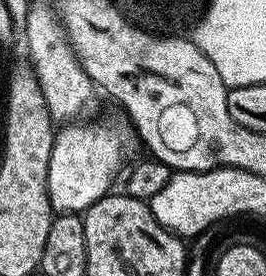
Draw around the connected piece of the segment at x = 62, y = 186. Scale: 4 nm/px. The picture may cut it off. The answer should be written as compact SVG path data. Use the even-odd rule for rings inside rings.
M70 122L53 136L53 152L49 162L49 200L57 213L84 213L95 201L110 194L113 178L121 167L121 131L105 123Z

